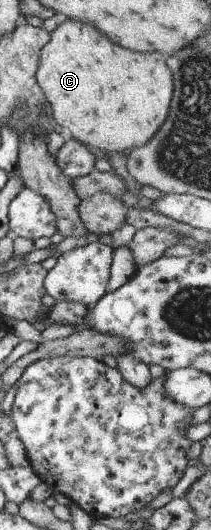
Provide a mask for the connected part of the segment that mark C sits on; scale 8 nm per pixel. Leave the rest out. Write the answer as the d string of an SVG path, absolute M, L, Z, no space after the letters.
M63 20L49 32L49 40L39 53L35 77L50 104L48 115L51 123L62 131L66 138L87 144L103 153L125 152L129 148L143 146L165 120L171 100L171 76L161 54L129 52L121 46L115 46L101 32L95 32L91 24L79 24L77 20Z

